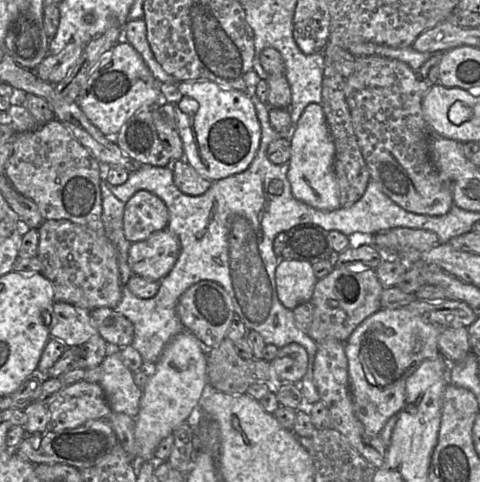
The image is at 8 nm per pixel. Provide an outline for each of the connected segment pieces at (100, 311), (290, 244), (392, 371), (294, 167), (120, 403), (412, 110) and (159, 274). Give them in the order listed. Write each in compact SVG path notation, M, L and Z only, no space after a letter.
M98 307L90 311L90 316L99 334L109 343L120 346L132 345L134 326L129 319L113 308Z
M299 224L286 233L286 244L279 258L314 263L329 260L334 252L328 241L328 231L315 224Z
M406 307L381 308L363 320L349 336L344 345L349 387L355 415L367 433L379 435L388 419L402 410L406 397L406 380L416 368L424 360L441 357L437 343L439 331L440 327L410 312Z
M310 103L305 107L289 140L290 159L287 179L293 196L319 210L332 211L340 208L333 168L335 146L320 104Z
M120 350L106 355L101 366L103 375L99 384L111 409L132 418L136 417L142 390L134 383L133 372L124 365Z
M364 56L356 58L355 61L355 70L353 74L345 79L345 97L350 109L353 129L357 137L358 145L369 169L371 179L379 185L382 192L392 201L409 212L429 216L442 216L446 214L453 205L451 183L440 175L432 162L430 156L431 131L423 118L422 112L422 99L430 86L427 85L422 78L419 78L419 70L415 73L406 63L396 59L379 56Z
M167 228L129 248L129 266L135 275L160 281L173 268L180 253L178 238Z

